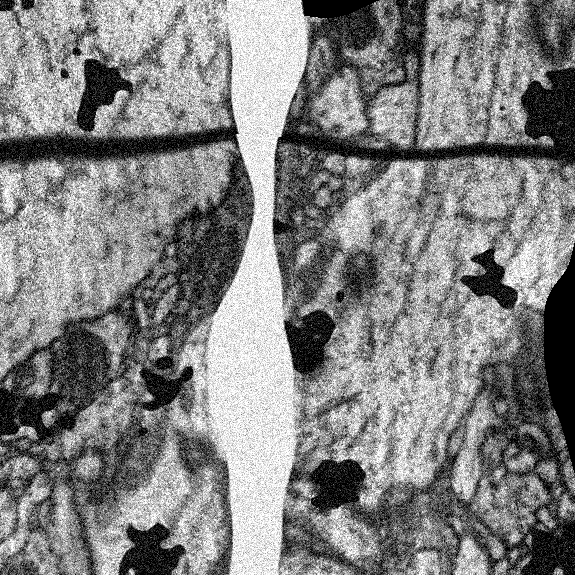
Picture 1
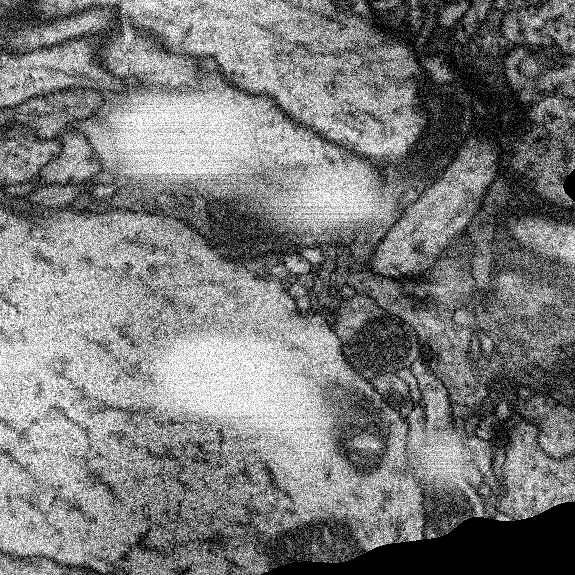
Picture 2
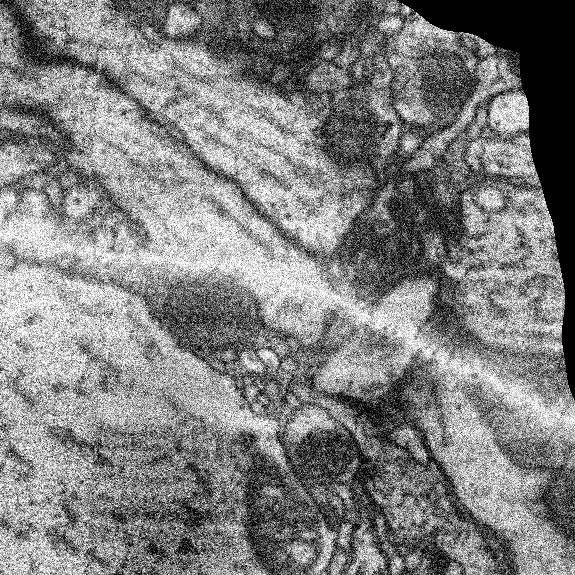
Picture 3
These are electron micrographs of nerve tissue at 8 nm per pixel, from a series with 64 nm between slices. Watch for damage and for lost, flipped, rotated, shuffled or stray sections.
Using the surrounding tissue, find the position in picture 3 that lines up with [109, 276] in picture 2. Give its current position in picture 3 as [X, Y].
[63, 344]

